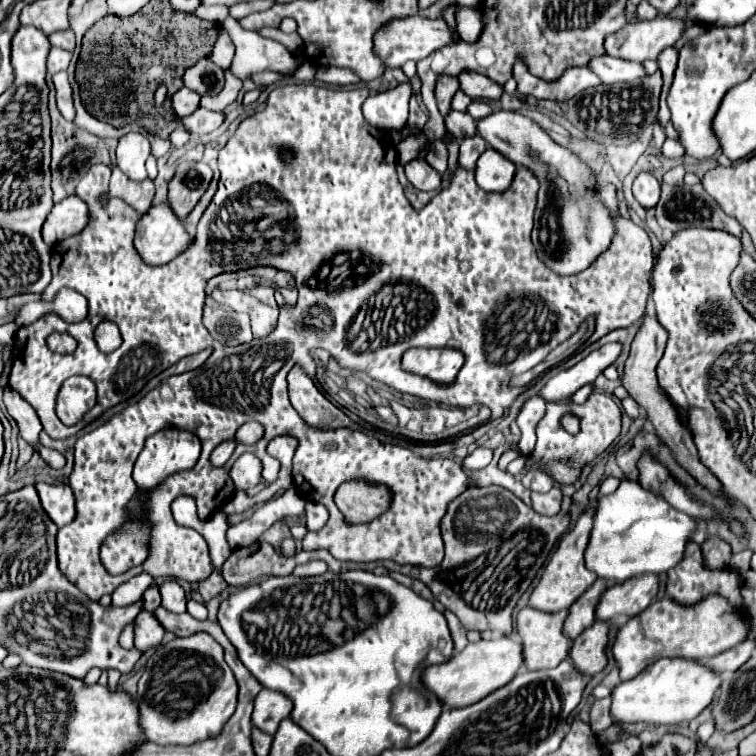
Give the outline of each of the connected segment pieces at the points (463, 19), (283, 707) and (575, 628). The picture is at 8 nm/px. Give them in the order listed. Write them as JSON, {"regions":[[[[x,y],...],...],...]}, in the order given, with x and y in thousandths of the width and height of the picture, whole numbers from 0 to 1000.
{"regions":[[[[606,7],[606,46],[614,49],[616,54],[630,54],[635,41],[638,41],[638,30],[635,30],[635,12],[632,9],[611,9]]],[[[347,911],[336,927],[333,959],[349,970],[362,972],[368,956],[378,951],[384,940],[386,940],[386,930],[378,919],[365,917],[360,911]]],[[[788,766],[783,771],[783,776],[751,806],[751,816],[746,824],[746,840],[751,845],[762,845],[772,832],[786,827],[786,821],[788,821],[786,806],[802,776],[804,776],[804,769]]]]}

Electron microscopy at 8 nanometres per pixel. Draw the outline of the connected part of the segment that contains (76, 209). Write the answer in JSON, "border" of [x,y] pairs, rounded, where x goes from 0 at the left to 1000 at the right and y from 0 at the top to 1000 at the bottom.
{"border":[[[101,258],[87,261],[69,274],[66,284],[58,292],[58,300],[56,300],[58,321],[71,324],[77,319],[85,319],[106,308],[114,295],[116,295],[114,271]]]}

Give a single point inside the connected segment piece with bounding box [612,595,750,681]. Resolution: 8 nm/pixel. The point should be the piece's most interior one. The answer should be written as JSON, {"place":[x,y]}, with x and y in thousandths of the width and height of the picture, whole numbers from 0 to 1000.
{"place":[880,832]}

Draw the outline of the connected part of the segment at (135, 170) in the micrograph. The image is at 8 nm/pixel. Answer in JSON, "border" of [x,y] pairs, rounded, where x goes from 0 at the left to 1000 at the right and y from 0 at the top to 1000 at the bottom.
{"border":[[[169,176],[159,181],[153,197],[153,216],[172,237],[193,237],[193,210],[198,205],[196,181],[188,176]]]}

